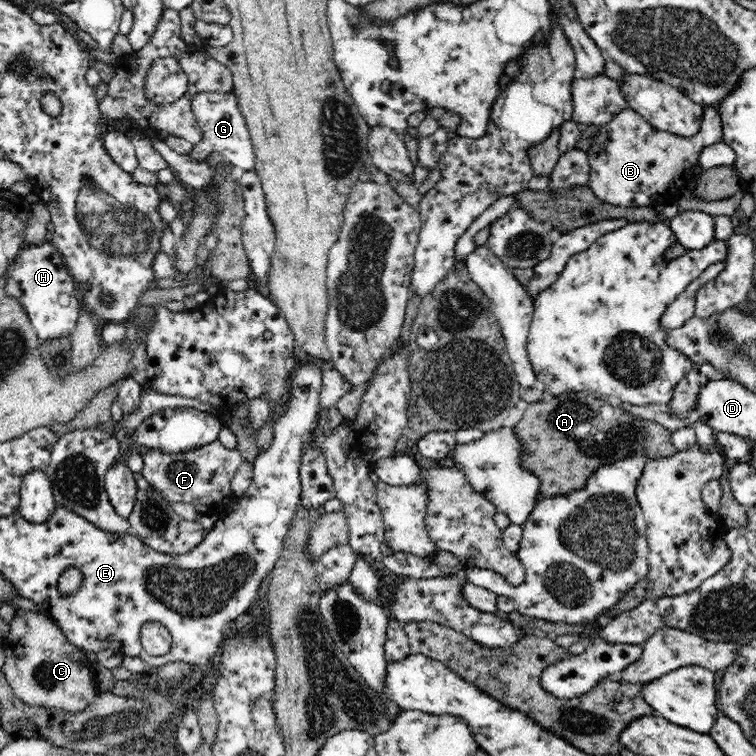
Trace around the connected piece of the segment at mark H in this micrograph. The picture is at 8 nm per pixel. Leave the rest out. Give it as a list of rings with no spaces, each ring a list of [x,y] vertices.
[[[46,240],[37,245],[26,245],[24,242],[19,256],[4,276],[6,276],[4,291],[9,296],[19,298],[40,342],[72,336],[79,322],[81,305],[80,300],[76,298],[75,279],[70,275],[63,256],[54,243]]]

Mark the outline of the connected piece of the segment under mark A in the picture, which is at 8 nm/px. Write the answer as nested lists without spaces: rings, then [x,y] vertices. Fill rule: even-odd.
[[[580,393],[560,394],[550,402],[530,402],[524,415],[515,425],[516,433],[522,438],[524,460],[522,463],[538,475],[542,486],[538,498],[567,495],[571,490],[583,489],[588,477],[602,465],[624,460],[632,454],[643,454],[645,460],[654,460],[676,453],[671,441],[671,432],[655,421],[643,420],[630,415],[615,402]]]

